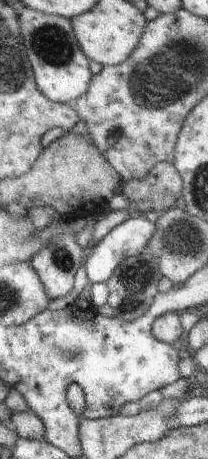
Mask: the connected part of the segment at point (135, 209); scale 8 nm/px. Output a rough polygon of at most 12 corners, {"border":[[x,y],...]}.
{"border":[[158,162],[123,183],[132,214],[165,208],[182,195],[174,163]]}

